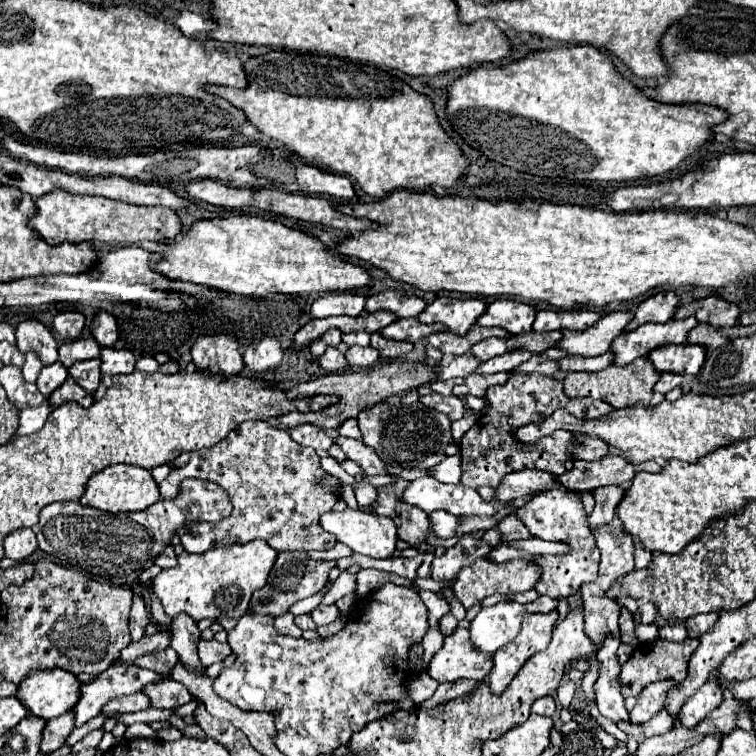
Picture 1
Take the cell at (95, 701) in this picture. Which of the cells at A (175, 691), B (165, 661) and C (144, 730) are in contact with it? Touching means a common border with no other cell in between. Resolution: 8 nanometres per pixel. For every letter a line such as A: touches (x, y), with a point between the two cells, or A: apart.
A: touches (153, 682)
B: touches (149, 669)
C: apart

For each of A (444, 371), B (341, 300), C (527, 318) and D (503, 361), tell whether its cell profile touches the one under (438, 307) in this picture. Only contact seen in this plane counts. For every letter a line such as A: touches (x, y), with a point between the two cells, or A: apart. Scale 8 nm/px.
A: apart
B: apart
C: touches (481, 314)
D: apart

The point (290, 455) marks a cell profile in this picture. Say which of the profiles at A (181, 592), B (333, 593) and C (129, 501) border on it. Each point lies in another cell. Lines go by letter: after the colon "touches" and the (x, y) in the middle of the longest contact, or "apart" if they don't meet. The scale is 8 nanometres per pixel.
A: touches (235, 543)
B: apart
C: touches (159, 491)

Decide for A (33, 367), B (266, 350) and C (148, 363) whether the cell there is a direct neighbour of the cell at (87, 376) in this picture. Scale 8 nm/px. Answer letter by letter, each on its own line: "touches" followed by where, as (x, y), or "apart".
A: apart
B: apart
C: apart

